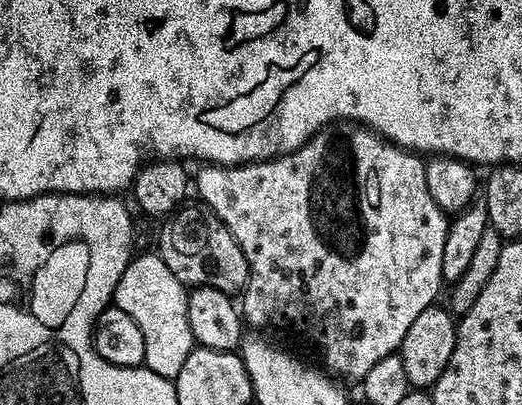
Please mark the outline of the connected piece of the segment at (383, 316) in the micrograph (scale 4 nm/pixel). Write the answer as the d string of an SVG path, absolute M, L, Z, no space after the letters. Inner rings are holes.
M342 121L328 126L327 131L314 133L307 143L281 157L272 157L269 161L251 161L247 165L205 163L198 169L201 170L195 173L195 193L201 196L198 198L203 204L223 222L227 231L235 235L235 243L239 243L247 259L249 282L245 284L239 297L244 324L254 325L257 328L254 330L257 331L261 331L264 325L274 325L277 329L294 329L295 332L302 333L307 340L317 344L317 349L321 352L320 364L334 378L342 382L360 382L367 371L371 371L371 367L379 363L379 359L400 350L403 335L407 335L411 323L415 323L416 317L438 300L437 296L443 288L443 243L447 243L450 218L437 206L435 199L431 199L431 191L427 191L425 161L418 154L400 149L363 125Z

